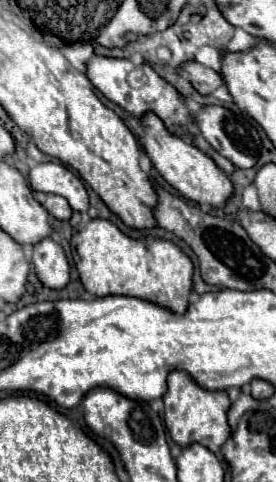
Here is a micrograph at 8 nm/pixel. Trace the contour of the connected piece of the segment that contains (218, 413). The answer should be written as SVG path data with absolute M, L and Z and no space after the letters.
M173 371L167 377L167 385L169 385L169 389L163 395L163 403L165 403L165 427L171 435L171 439L179 447L189 447L191 443L197 441L203 447L207 447L209 451L219 453L223 441L227 441L231 435L231 427L227 423L227 411L231 407L231 401L227 397L227 393L225 391L207 391L181 371Z

